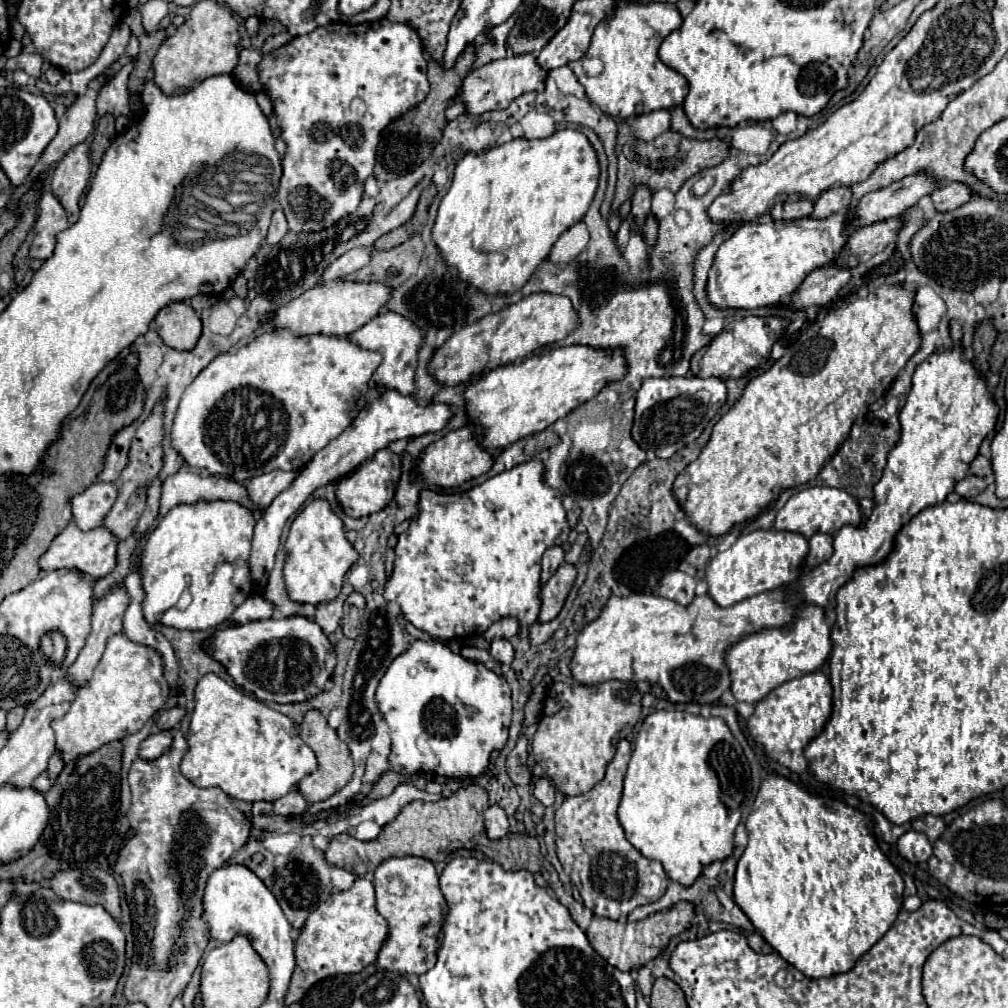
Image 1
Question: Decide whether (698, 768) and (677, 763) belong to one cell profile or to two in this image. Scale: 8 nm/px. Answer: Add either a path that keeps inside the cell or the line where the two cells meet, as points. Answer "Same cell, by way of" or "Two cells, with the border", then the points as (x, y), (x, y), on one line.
Same cell, by way of (691, 757)

